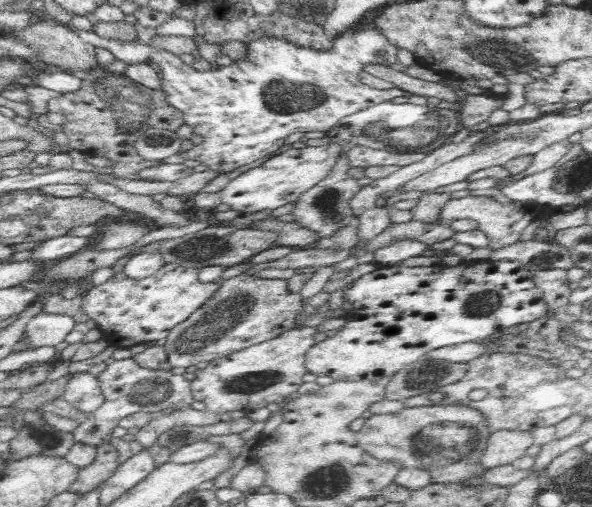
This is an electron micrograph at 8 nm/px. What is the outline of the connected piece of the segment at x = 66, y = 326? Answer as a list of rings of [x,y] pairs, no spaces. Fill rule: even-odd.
[[[45,314],[35,315],[27,325],[27,334],[30,339],[42,346],[56,346],[65,339],[65,336],[76,326],[76,322],[67,315]]]

